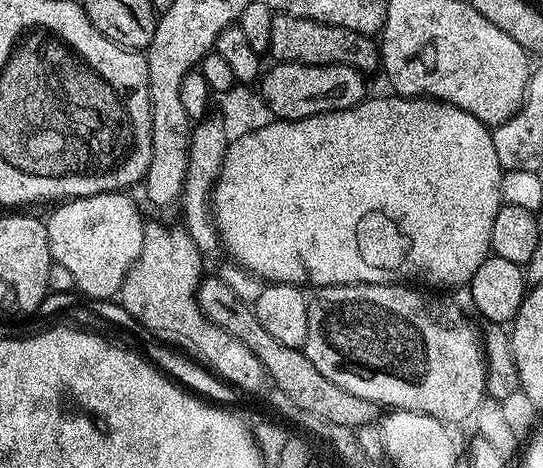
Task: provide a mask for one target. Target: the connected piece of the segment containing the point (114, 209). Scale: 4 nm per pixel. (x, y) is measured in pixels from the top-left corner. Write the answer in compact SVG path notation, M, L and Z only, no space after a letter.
M121 191L70 198L58 205L44 220L51 261L72 270L74 287L79 293L82 291L94 300L117 297L127 272L138 261L146 237L146 224L137 202Z

